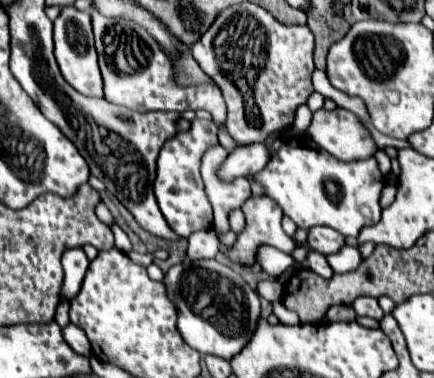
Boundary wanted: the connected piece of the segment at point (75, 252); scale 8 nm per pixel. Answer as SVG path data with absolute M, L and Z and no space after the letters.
M71 248L63 252L61 258L63 264L63 286L61 286L61 296L63 298L75 298L77 292L81 290L81 282L85 278L85 272L89 268L89 260L81 248Z

